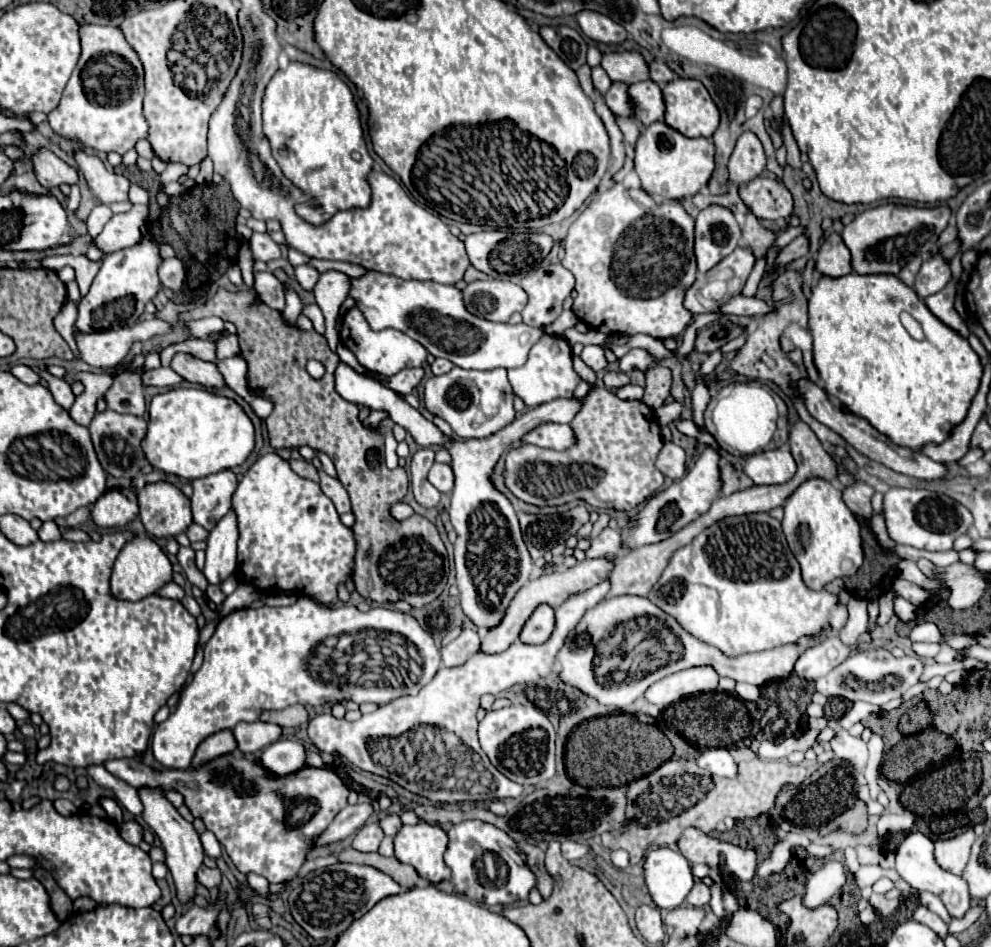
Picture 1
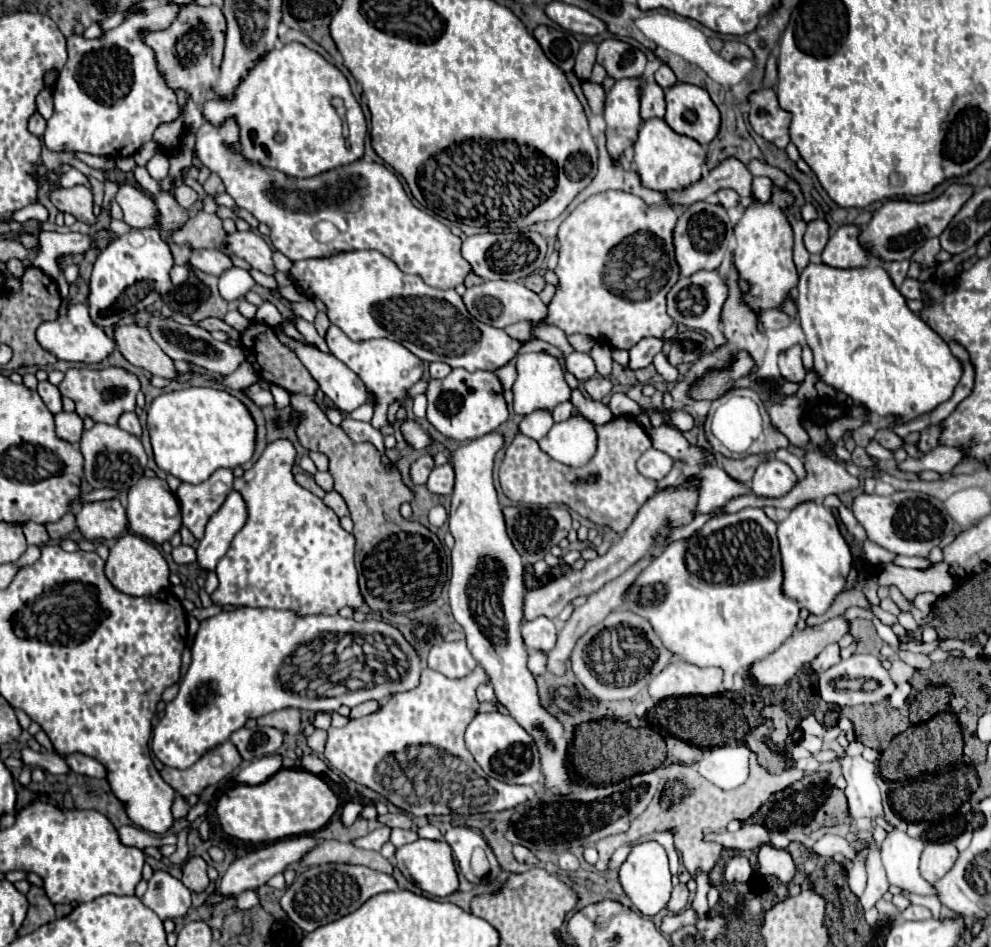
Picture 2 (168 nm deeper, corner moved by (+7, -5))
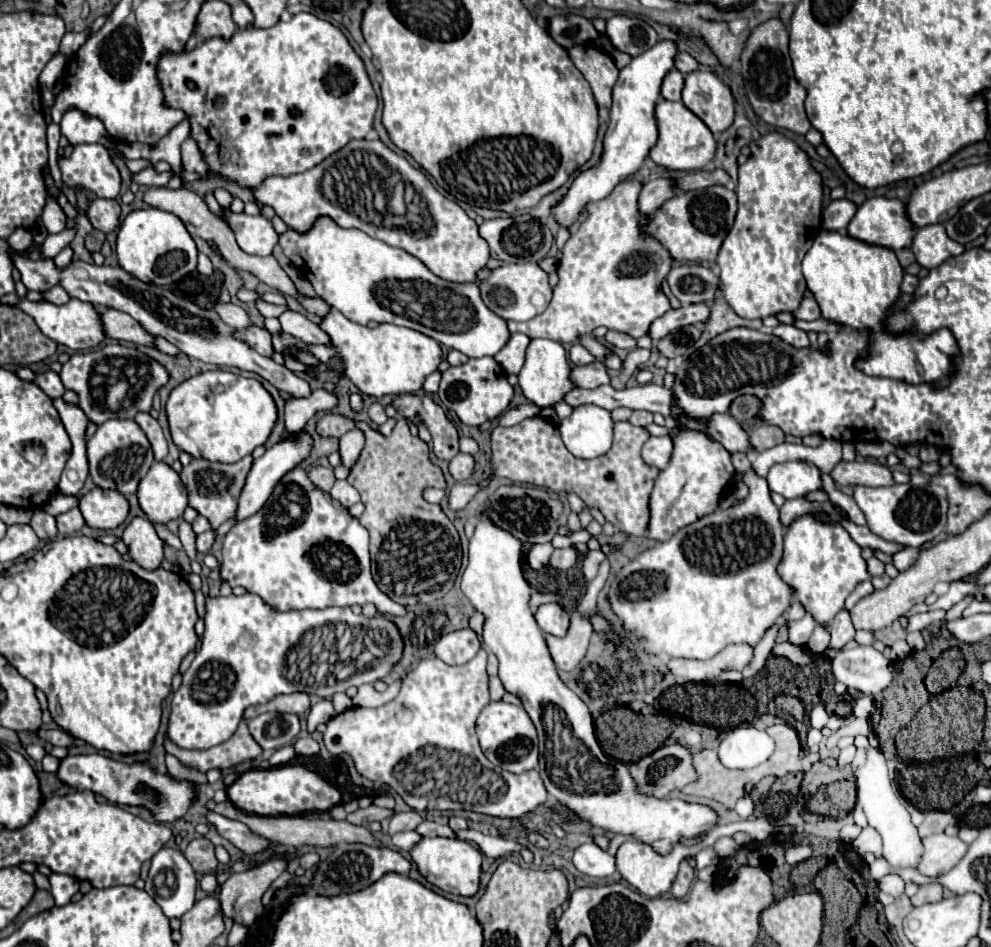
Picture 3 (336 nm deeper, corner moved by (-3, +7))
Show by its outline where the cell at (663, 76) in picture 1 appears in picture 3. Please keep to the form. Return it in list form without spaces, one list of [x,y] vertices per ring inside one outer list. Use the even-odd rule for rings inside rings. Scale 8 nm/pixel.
[[[678,52],[676,58],[674,58],[674,66],[676,66],[682,74],[690,74],[690,72],[696,70],[698,62],[696,62],[690,54],[686,54],[686,52]]]

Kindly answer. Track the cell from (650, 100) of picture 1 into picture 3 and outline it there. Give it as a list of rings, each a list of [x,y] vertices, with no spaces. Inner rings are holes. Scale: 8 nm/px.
[[[672,68],[672,70],[666,74],[664,82],[662,82],[662,90],[660,90],[660,92],[662,92],[662,98],[666,98],[666,100],[680,100],[682,86],[684,86],[682,74],[680,74],[676,68]]]

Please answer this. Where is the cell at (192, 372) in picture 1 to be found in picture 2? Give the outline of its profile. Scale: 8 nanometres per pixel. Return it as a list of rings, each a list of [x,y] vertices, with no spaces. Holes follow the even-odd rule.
[[[120,324],[114,328],[114,342],[130,364],[140,366],[160,378],[176,378],[172,360],[162,352],[162,348],[158,348],[146,328],[140,328],[136,324]]]

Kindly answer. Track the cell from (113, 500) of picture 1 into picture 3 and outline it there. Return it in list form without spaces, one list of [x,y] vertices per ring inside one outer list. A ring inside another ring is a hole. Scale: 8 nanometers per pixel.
[[[94,488],[80,498],[80,512],[90,528],[112,530],[128,516],[130,504],[118,490]]]

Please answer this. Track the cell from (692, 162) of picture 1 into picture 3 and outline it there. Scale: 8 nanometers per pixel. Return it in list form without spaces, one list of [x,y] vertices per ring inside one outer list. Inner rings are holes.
[[[658,98],[656,102],[656,122],[658,122],[658,140],[650,148],[650,158],[670,172],[696,172],[702,170],[716,152],[716,142],[708,126],[694,116],[682,102],[670,102]]]

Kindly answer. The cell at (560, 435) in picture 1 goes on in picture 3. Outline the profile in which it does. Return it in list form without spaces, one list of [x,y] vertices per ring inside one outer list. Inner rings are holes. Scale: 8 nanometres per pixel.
[[[594,404],[576,406],[568,418],[560,420],[558,430],[568,452],[578,458],[602,456],[612,446],[610,412]]]

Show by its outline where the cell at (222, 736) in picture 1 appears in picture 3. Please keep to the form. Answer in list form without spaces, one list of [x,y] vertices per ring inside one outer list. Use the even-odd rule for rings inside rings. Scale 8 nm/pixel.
[[[242,722],[230,740],[218,746],[212,746],[204,752],[182,750],[182,748],[176,748],[176,744],[172,742],[166,742],[166,752],[176,756],[184,766],[192,766],[200,772],[208,772],[212,768],[218,768],[218,770],[236,768],[244,760],[258,757],[262,753],[262,748],[250,736],[248,726]]]

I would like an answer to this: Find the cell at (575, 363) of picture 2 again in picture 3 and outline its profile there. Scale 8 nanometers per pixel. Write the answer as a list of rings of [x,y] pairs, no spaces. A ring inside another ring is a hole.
[[[574,344],[572,350],[568,352],[568,356],[570,356],[570,360],[572,360],[576,366],[586,366],[586,364],[596,362],[596,358],[594,358],[584,346],[580,346],[580,344]]]

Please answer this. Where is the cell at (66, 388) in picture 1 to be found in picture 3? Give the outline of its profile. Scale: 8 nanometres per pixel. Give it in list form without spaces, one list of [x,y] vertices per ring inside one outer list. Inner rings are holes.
[[[48,370],[48,372],[44,372],[44,374],[38,374],[38,376],[34,378],[34,382],[36,382],[46,394],[64,394],[64,392],[66,392],[60,376],[58,376],[56,372],[52,372],[52,370]]]

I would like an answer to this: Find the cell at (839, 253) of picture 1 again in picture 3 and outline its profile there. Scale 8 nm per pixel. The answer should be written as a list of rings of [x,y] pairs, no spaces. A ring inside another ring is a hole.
[[[882,196],[866,200],[856,210],[846,232],[860,242],[892,250],[910,248],[914,236],[912,224],[904,216],[904,202]]]

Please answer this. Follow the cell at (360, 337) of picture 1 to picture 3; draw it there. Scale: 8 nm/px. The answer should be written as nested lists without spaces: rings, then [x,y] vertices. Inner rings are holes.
[[[330,308],[330,312],[322,318],[320,328],[332,338],[332,346],[308,346],[294,336],[288,336],[284,332],[278,332],[272,336],[274,350],[290,356],[292,348],[306,348],[310,350],[320,362],[326,362],[330,356],[340,354],[344,360],[344,376],[350,378],[350,382],[364,394],[382,398],[390,394],[416,394],[422,390],[422,384],[426,376],[436,372],[440,360],[442,360],[442,350],[436,340],[412,332],[410,328],[402,328],[396,324],[380,324],[378,328],[366,328],[360,326],[352,320],[348,320],[342,312]]]

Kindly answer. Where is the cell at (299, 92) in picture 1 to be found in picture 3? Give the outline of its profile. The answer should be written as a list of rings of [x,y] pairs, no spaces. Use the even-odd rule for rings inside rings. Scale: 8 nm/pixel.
[[[306,12],[292,16],[290,22],[280,20],[272,28],[258,30],[246,26],[230,40],[212,38],[202,42],[194,52],[164,56],[160,60],[160,82],[164,84],[168,104],[190,116],[190,134],[196,138],[210,170],[242,188],[254,188],[272,174],[306,172],[350,140],[366,138],[378,110],[378,98],[364,64],[346,36],[330,22]],[[334,68],[340,68],[342,76],[332,74],[328,78],[328,70]]]

